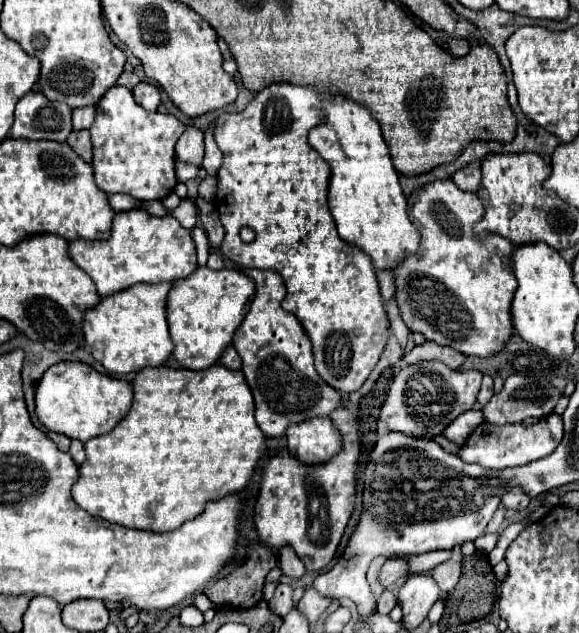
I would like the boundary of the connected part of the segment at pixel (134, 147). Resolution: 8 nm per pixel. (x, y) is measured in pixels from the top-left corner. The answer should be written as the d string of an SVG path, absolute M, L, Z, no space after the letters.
M113 86L97 104L97 118L91 126L93 172L97 186L107 194L129 194L141 202L163 200L177 186L175 144L185 124L173 114L143 110L127 86Z

